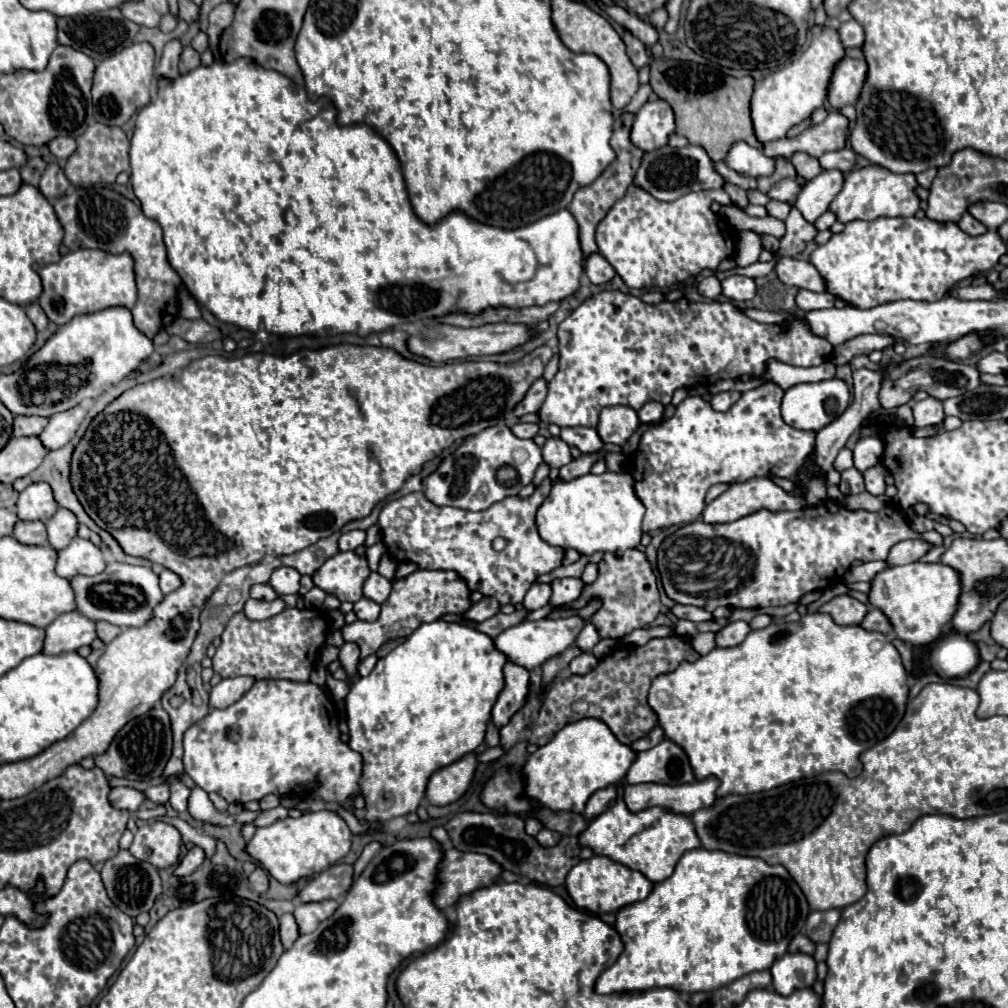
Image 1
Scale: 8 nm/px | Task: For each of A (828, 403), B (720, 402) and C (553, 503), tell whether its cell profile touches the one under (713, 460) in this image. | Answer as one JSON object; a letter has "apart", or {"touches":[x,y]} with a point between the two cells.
{"A":{"touches":[790,424]},"B":{"touches":[728,408]},"C":{"touches":[637,498]}}

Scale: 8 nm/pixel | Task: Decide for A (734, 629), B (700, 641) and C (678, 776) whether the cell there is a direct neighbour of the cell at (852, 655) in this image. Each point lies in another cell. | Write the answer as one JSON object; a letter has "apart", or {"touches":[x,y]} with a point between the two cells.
{"A":{"touches":[736,644]},"B":{"touches":[709,651]},"C":{"touches":[685,754]}}

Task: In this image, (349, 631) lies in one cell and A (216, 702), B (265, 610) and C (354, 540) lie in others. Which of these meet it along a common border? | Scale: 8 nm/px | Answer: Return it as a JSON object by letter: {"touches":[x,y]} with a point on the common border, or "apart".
{"A":"apart","B":"apart","C":"apart"}

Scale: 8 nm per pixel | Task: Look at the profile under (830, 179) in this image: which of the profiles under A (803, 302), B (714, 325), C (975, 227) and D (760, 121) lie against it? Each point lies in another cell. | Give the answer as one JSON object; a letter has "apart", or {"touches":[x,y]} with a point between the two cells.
{"A":"apart","B":"apart","C":"apart","D":"apart"}

